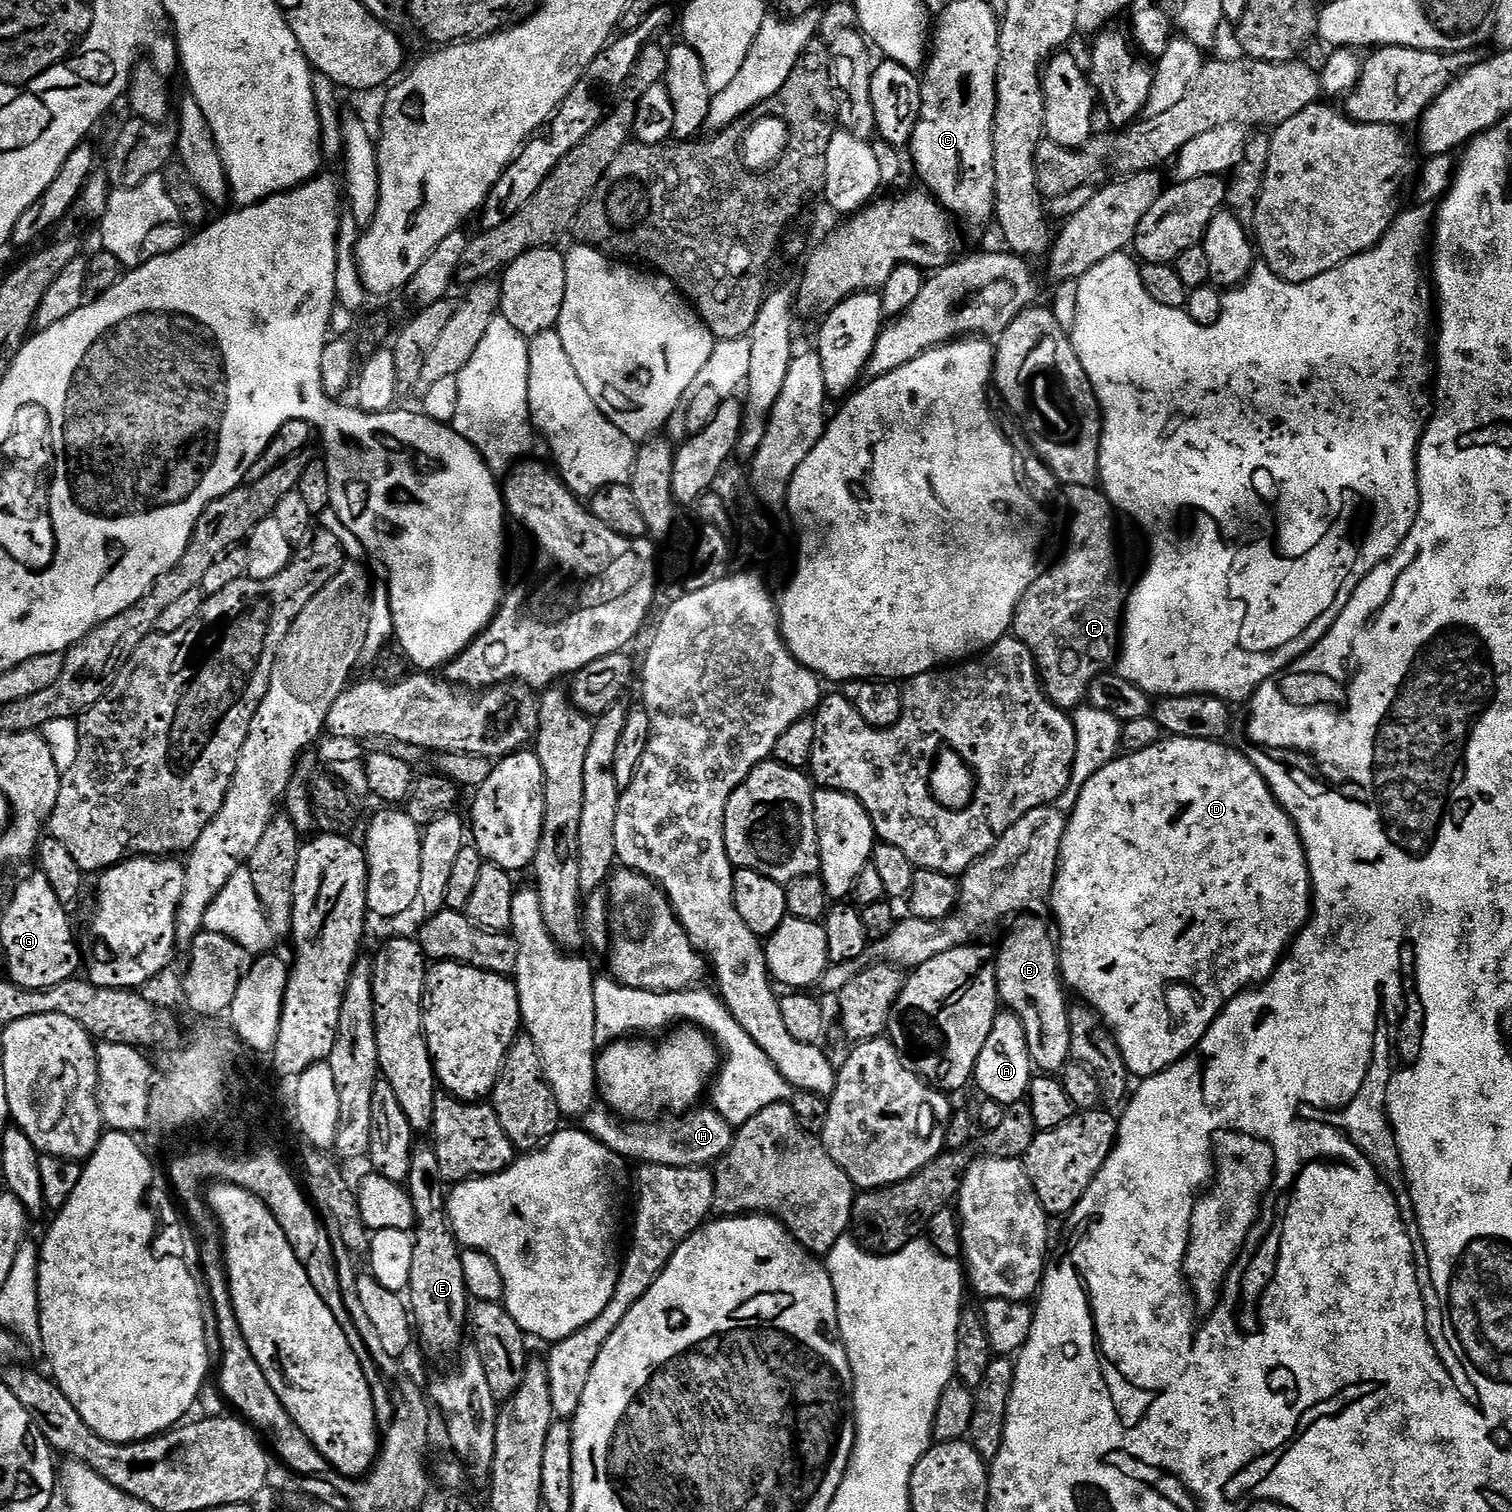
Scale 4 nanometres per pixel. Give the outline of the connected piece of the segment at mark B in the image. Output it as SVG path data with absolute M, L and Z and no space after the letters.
M1020 914L1011 921L1012 929L1003 933L1004 941L1000 944L1000 952L995 953L996 985L1000 995L999 1003L1009 1012L1013 1012L1022 1022L1022 1030L1026 1030L1026 1046L1030 1050L1033 1065L1044 1074L1063 1073L1064 1065L1069 1063L1070 1050L1070 1018L1068 1010L1070 1000L1064 997L1066 985L1060 974L1060 945L1053 925L1044 921L1040 914Z

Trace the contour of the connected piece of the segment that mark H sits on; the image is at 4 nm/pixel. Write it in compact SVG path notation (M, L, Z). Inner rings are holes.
M594 1106L582 1118L582 1128L596 1141L602 1142L617 1157L632 1158L640 1164L664 1165L674 1169L713 1165L728 1152L735 1136L735 1127L708 1106L691 1109L682 1117L672 1114L655 1120L626 1123L610 1108Z

